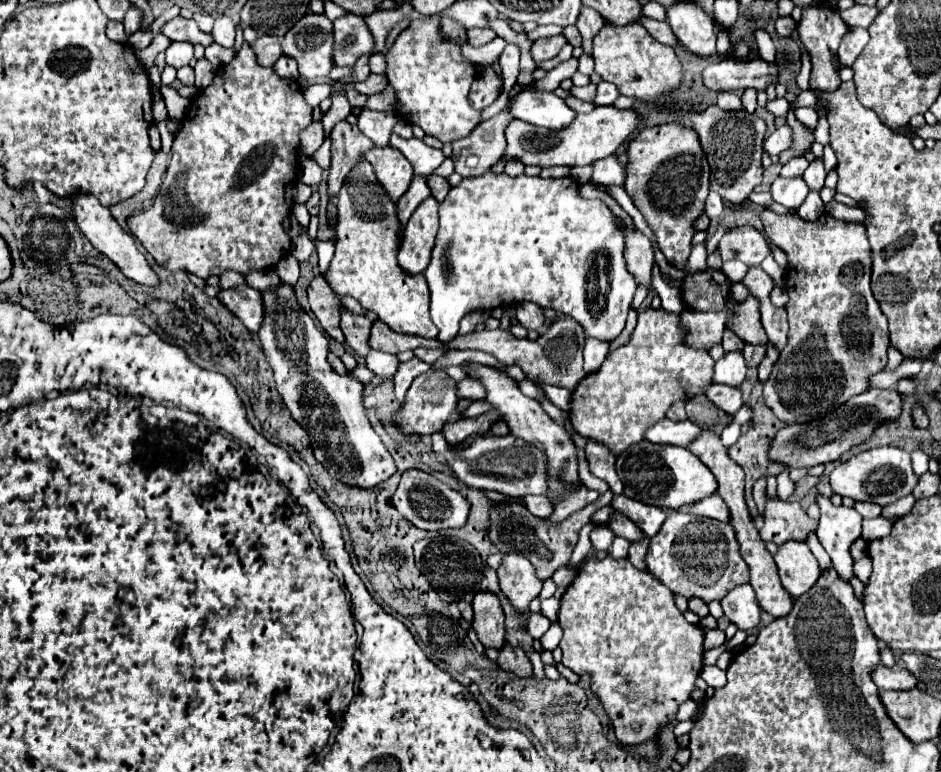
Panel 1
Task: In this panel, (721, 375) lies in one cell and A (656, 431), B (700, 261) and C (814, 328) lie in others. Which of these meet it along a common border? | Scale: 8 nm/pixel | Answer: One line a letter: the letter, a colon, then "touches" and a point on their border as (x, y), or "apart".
A: apart
B: apart
C: apart

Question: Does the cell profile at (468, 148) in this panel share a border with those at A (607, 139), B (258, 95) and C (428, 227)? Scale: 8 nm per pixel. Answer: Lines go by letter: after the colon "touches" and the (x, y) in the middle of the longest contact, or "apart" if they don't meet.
A: touches (505, 138)
B: apart
C: apart

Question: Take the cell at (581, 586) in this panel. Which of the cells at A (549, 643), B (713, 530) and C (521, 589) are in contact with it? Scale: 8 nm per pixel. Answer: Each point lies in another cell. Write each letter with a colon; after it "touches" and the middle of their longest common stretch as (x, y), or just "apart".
A: touches (561, 631)
B: touches (660, 581)
C: apart

